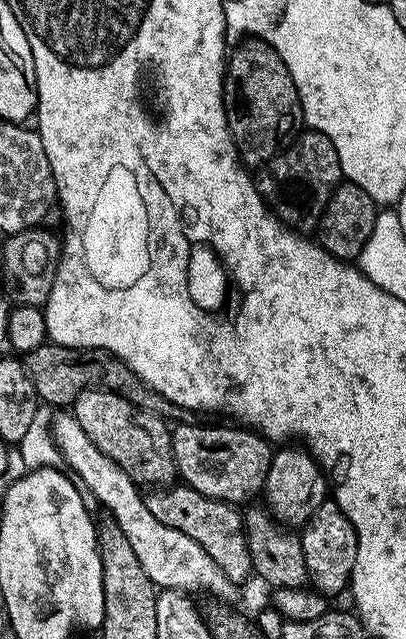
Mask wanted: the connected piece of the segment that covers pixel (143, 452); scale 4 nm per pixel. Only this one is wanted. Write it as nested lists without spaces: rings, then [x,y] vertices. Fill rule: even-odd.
[[[99,387],[90,388],[87,392],[80,392],[72,402],[71,413],[78,420],[84,433],[91,438],[91,442],[103,454],[107,454],[107,458],[111,458],[111,462],[115,462],[115,466],[123,469],[132,478],[134,484],[138,486],[150,484],[148,486],[150,489],[157,490],[162,486],[172,485],[178,479],[177,467],[173,461],[173,433],[170,425],[160,416],[147,414],[143,410],[139,410],[139,406],[127,402],[127,398],[119,398],[119,394],[105,392]]]

